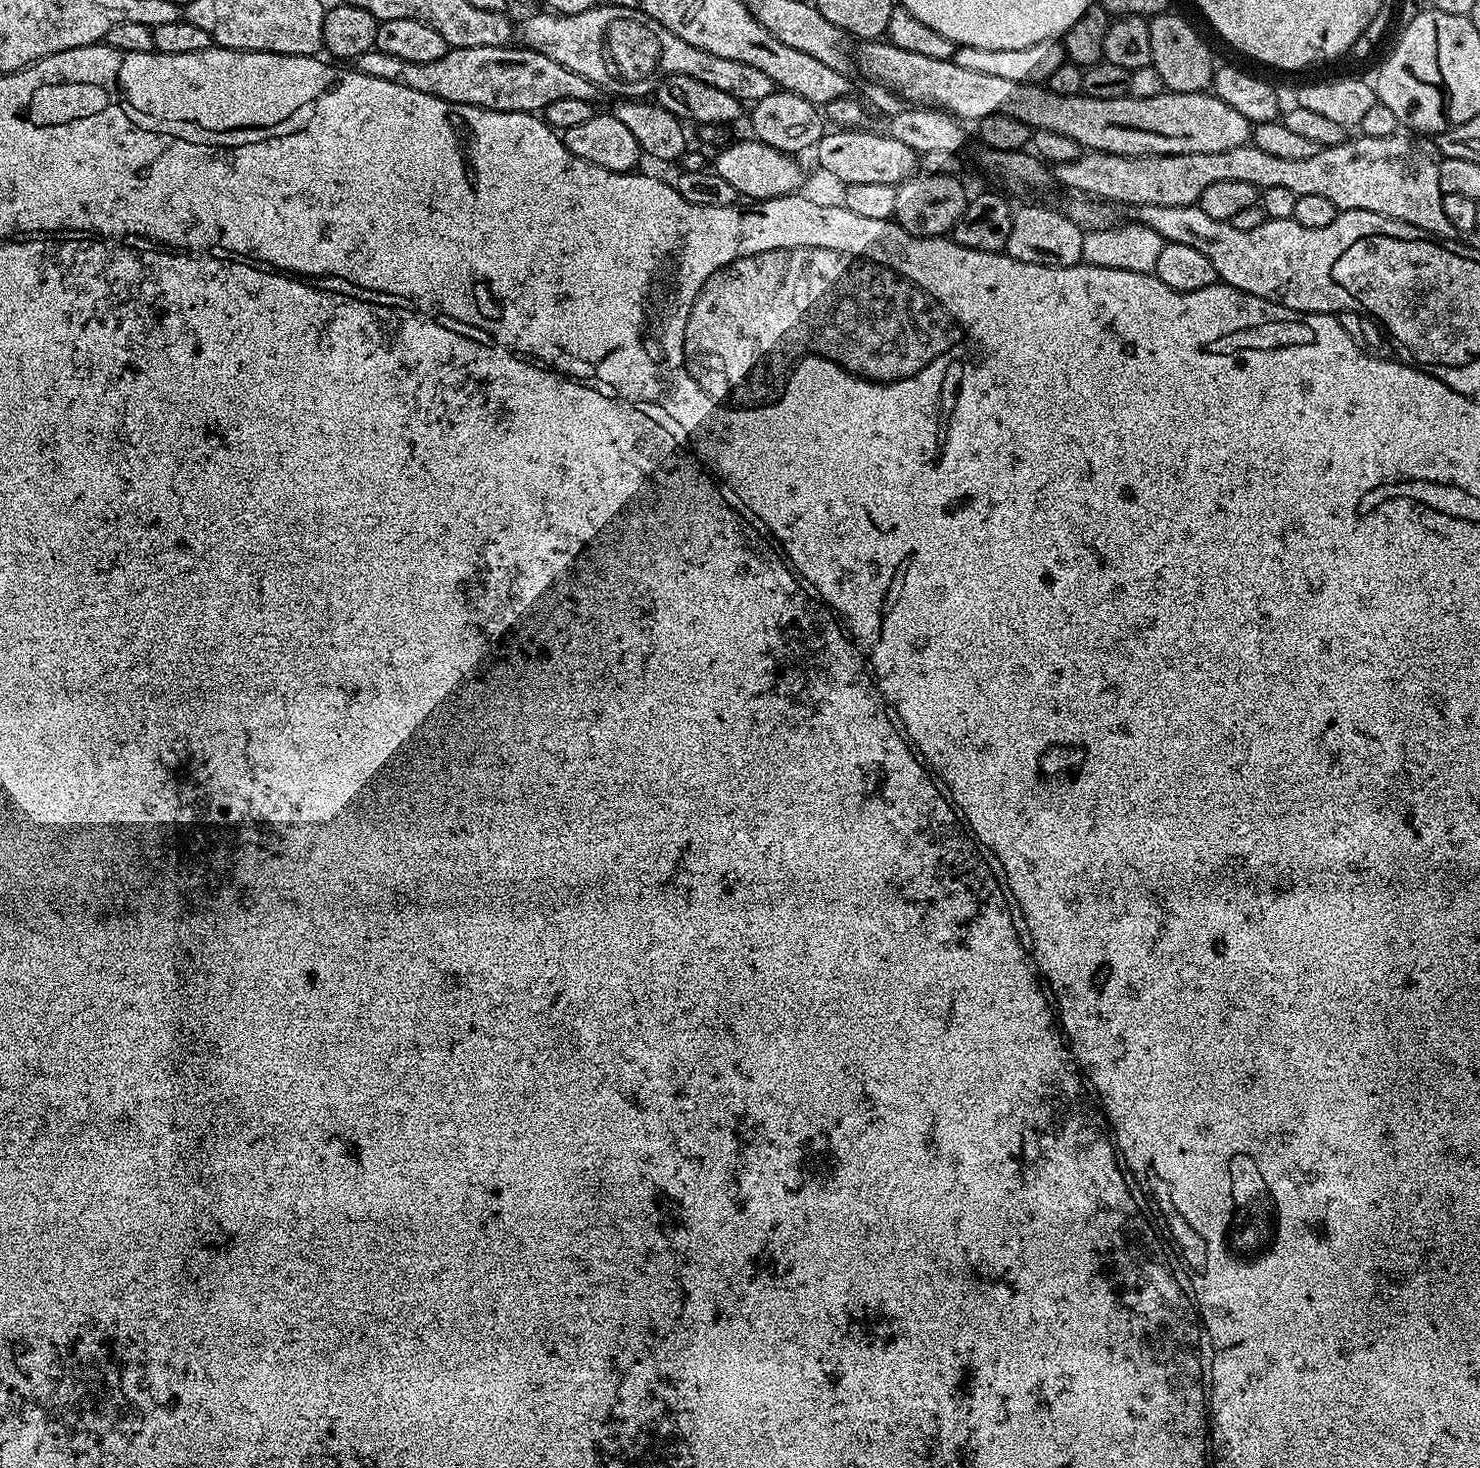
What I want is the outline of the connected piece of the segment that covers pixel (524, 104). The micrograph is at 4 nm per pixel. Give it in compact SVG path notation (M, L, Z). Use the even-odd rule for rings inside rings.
M474 46L473 48L449 48L438 62L406 62L394 58L394 54L370 51L358 54L354 61L355 71L370 78L382 78L386 82L398 82L410 86L410 90L422 90L422 94L434 94L455 104L473 104L495 112L543 113L550 102L558 98L581 99L597 103L602 90L589 79L574 70L566 70L562 62L546 58L527 46Z

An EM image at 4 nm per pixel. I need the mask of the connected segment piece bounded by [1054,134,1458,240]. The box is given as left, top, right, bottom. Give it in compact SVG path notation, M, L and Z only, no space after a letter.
M1363 134L1349 138L1333 148L1321 148L1314 158L1274 158L1258 150L1253 144L1246 143L1234 150L1222 150L1218 154L1162 154L1161 156L1119 156L1109 152L1085 151L1074 162L1055 165L1054 178L1066 188L1073 188L1076 194L1095 198L1109 205L1124 204L1141 208L1142 206L1190 206L1199 205L1202 190L1207 190L1214 182L1250 182L1257 190L1270 186L1286 186L1294 194L1318 194L1330 198L1337 210L1366 210L1382 214L1391 220L1404 220L1410 226L1418 226L1430 235L1442 240L1457 239L1458 233L1446 219L1442 211L1442 193L1438 186L1438 166L1441 154L1435 139L1424 134L1397 134L1386 138L1370 138Z

